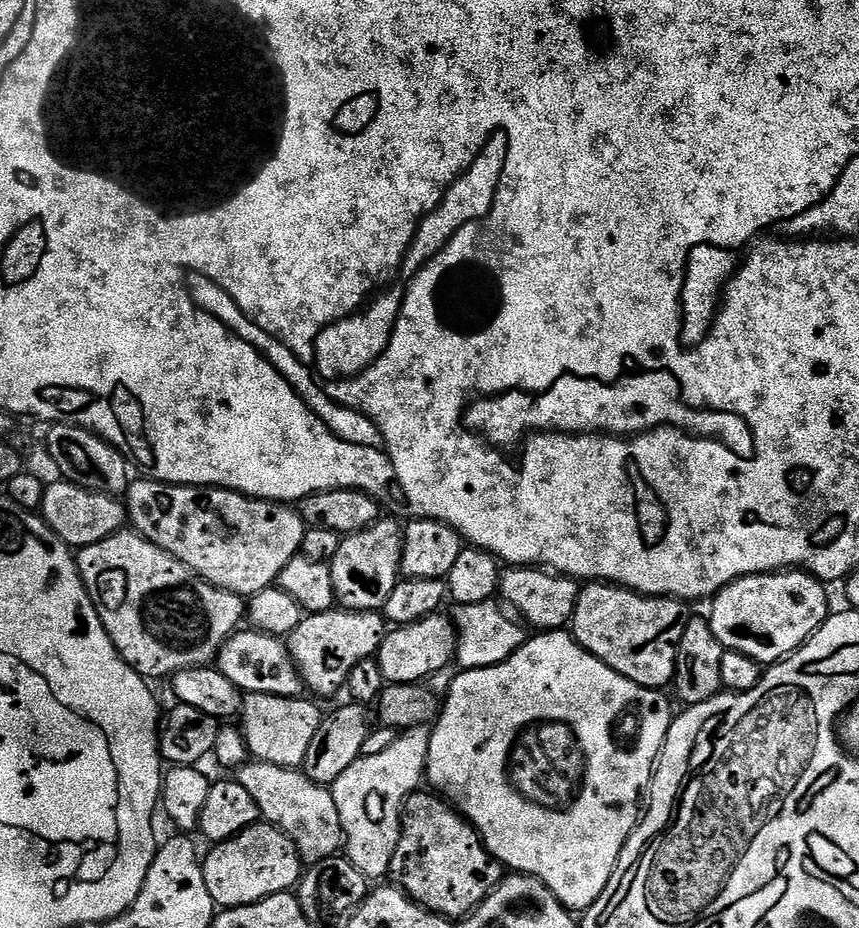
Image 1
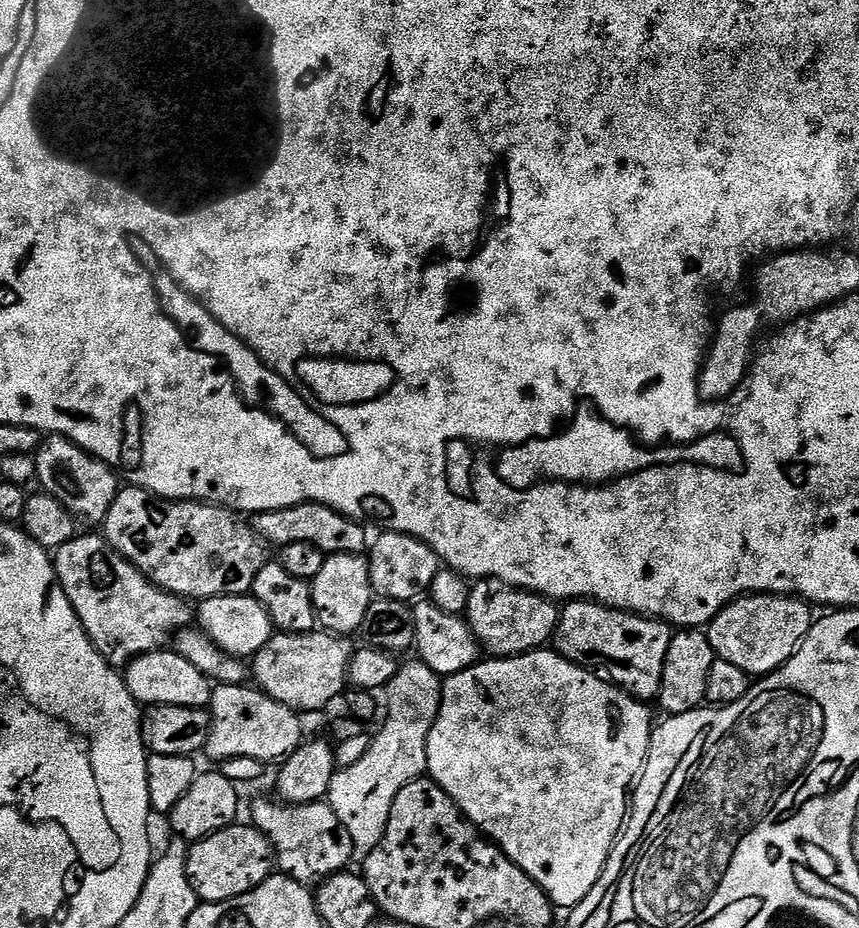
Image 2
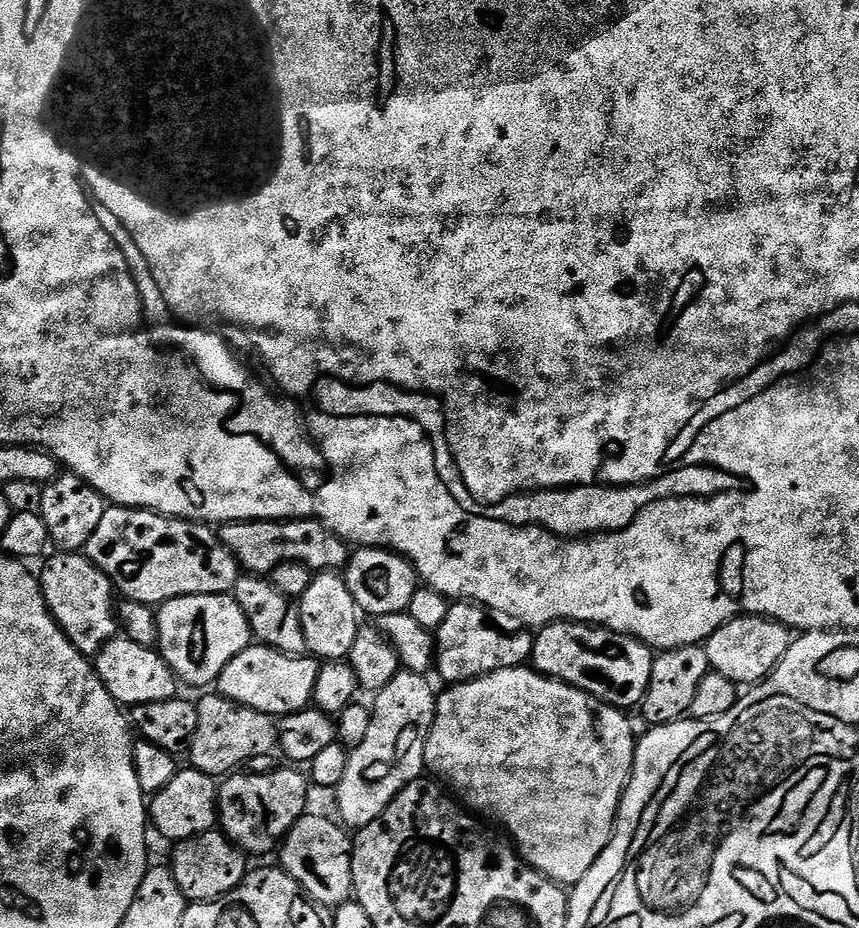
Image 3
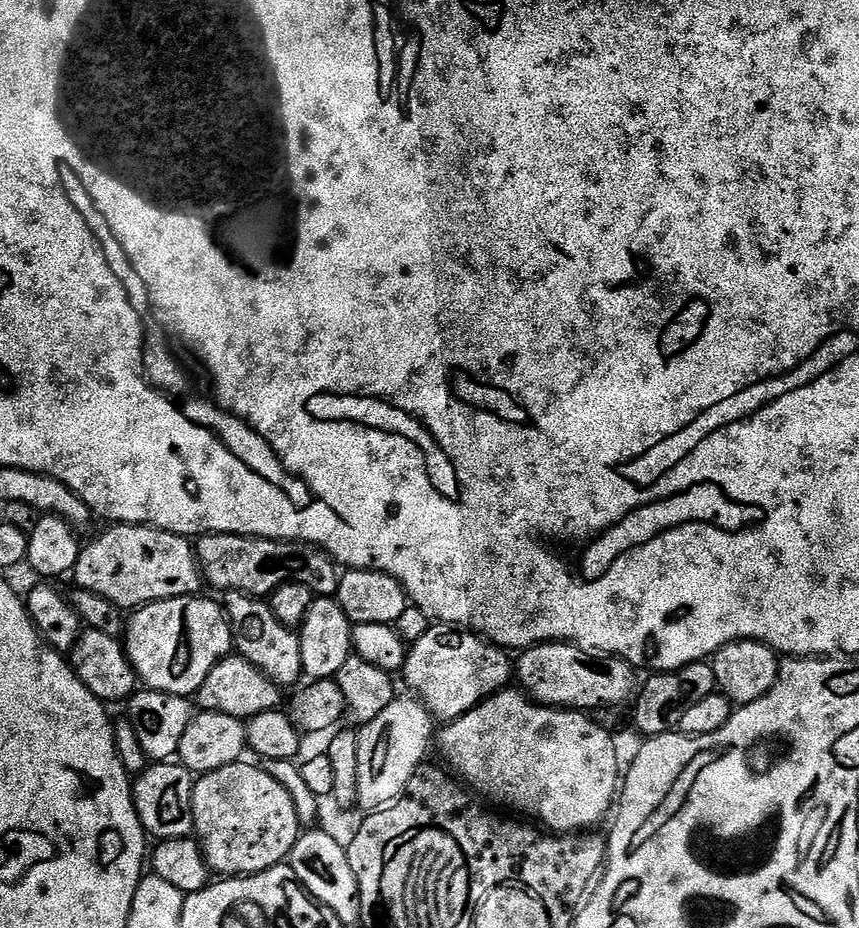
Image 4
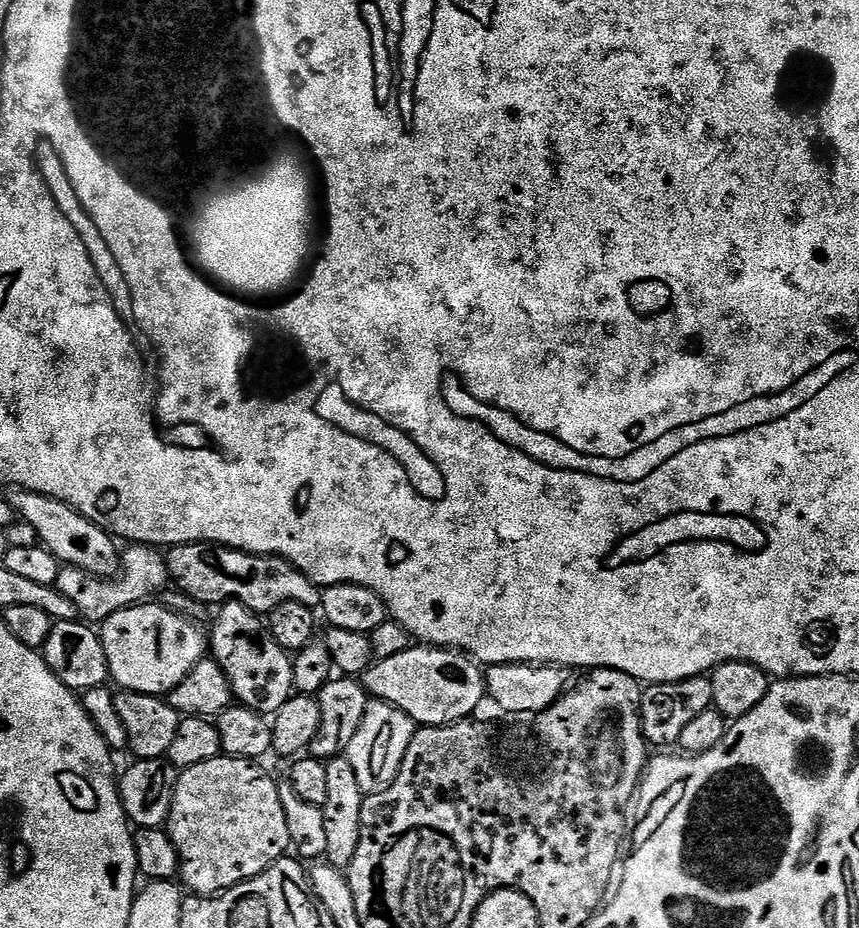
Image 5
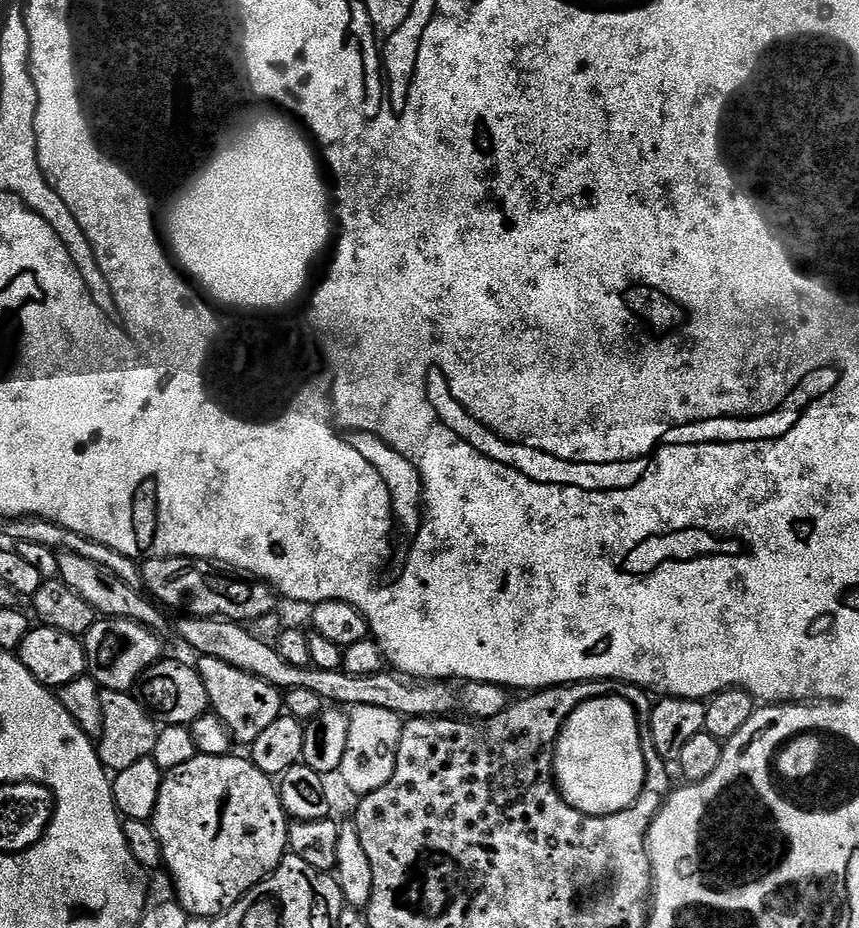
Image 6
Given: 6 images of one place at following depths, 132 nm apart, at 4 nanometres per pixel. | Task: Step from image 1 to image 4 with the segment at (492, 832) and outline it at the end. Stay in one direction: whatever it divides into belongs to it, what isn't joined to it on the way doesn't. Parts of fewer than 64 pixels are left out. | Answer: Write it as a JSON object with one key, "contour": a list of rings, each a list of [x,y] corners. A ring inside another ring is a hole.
{"contour":[[[505,690],[489,696],[465,716],[445,723],[441,732],[439,729],[438,744],[440,740],[440,752],[448,759],[447,767],[453,773],[461,772],[478,791],[520,812],[537,816],[549,833],[576,834],[581,830],[595,829],[592,827],[607,814],[608,807],[611,804],[613,807],[618,796],[618,781],[622,776],[611,734],[583,711],[545,708],[543,704],[529,700],[523,691],[512,691]]]}

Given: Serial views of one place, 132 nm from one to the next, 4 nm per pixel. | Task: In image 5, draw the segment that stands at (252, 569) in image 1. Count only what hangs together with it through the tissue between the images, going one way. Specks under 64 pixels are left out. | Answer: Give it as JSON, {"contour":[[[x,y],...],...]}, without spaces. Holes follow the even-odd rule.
{"contour":[[[132,544],[129,549],[129,552],[123,553],[119,573],[111,578],[97,576],[95,572],[88,572],[84,568],[61,567],[54,587],[65,598],[70,598],[70,602],[74,602],[85,621],[99,626],[106,618],[110,618],[110,614],[123,608],[133,608],[134,605],[143,604],[149,598],[155,597],[152,595],[156,591],[159,593],[169,583],[168,561],[159,547]]]}

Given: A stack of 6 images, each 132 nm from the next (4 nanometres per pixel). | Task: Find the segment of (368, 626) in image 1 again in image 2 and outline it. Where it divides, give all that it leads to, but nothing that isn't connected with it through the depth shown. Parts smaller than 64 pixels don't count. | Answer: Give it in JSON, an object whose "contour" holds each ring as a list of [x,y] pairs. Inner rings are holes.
{"contour":[[[313,630],[310,632],[294,632],[291,634],[273,635],[272,641],[255,656],[251,657],[250,664],[256,671],[255,687],[265,692],[270,698],[284,704],[287,708],[295,708],[297,713],[316,712],[323,704],[339,697],[345,691],[348,667],[352,661],[354,644],[351,639],[340,634],[333,634],[327,630]]]}

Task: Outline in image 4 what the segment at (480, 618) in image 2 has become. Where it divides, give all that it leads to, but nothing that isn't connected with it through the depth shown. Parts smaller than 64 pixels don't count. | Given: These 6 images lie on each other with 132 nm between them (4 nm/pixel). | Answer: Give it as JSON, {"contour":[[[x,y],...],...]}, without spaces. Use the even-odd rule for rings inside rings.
{"contour":[[[436,622],[428,627],[426,634],[422,634],[422,638],[418,638],[418,642],[416,644],[411,645],[411,647],[407,649],[404,658],[404,666],[402,669],[402,677],[404,676],[405,682],[408,683],[409,690],[412,691],[409,693],[411,693],[415,699],[419,700],[420,703],[428,709],[429,716],[440,722],[451,722],[456,720],[459,716],[465,716],[470,709],[476,708],[484,700],[487,700],[489,696],[494,696],[497,692],[503,692],[509,687],[508,679],[510,681],[513,679],[514,664],[511,659],[508,661],[508,655],[509,653],[505,651],[505,649],[501,648],[500,645],[489,642],[487,639],[485,639],[485,637],[471,630],[457,628],[455,624],[441,624]]]}

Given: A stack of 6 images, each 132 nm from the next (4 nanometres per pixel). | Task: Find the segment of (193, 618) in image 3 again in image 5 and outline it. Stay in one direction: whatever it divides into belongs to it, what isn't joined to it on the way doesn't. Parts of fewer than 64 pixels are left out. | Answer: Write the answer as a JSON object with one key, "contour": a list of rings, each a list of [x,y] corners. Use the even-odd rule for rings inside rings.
{"contour":[[[160,602],[123,608],[99,625],[102,650],[106,650],[108,674],[113,685],[125,692],[163,697],[188,677],[190,670],[206,656],[206,632],[187,616],[171,612]],[[156,603],[156,604],[152,604]],[[116,683],[116,684],[115,684]]]}

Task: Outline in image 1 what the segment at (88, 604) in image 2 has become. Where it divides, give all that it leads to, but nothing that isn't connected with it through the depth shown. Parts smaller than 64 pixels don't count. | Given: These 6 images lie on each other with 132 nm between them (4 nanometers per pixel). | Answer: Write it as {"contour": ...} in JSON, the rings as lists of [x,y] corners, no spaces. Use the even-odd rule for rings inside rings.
{"contour":[[[135,530],[115,532],[102,542],[79,549],[78,567],[92,605],[98,610],[98,618],[118,654],[139,676],[152,682],[159,676],[171,678],[178,672],[211,665],[220,647],[241,627],[246,616],[246,604],[241,597],[206,582],[178,562],[178,558],[166,554],[166,550],[154,546]]]}

